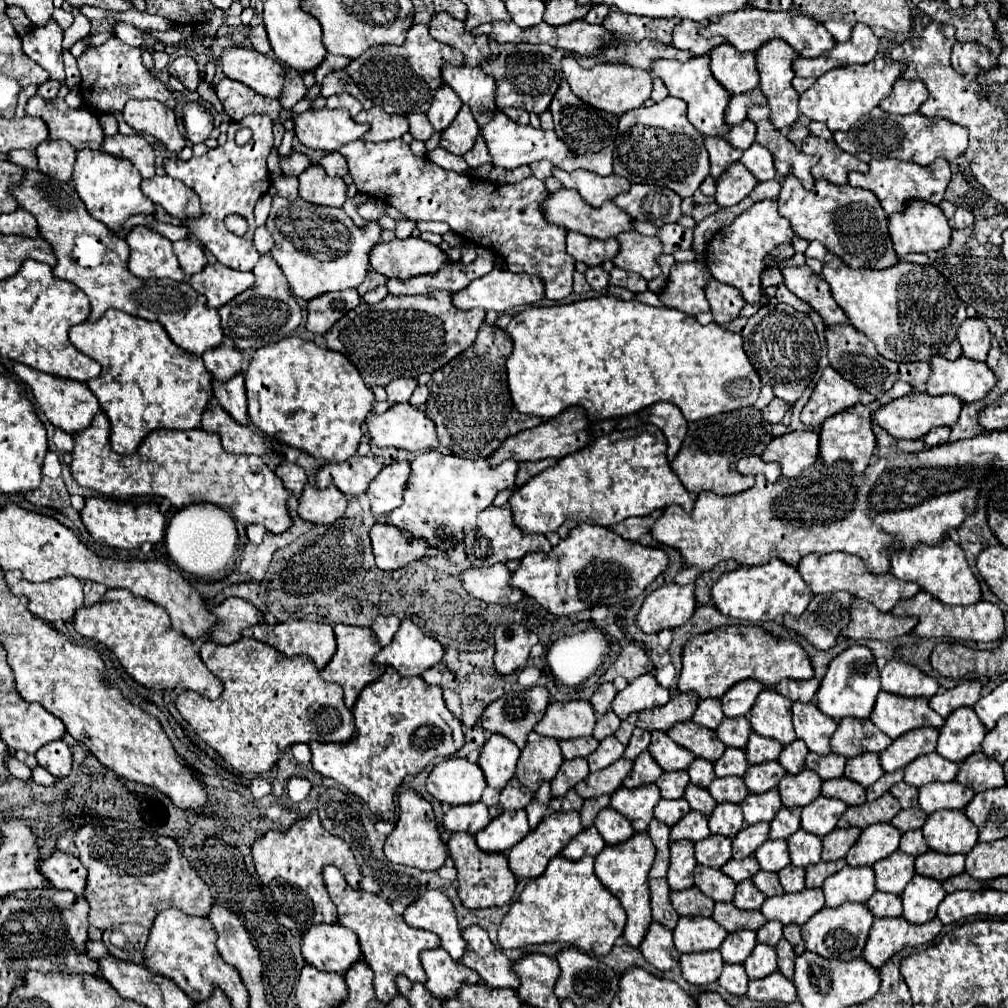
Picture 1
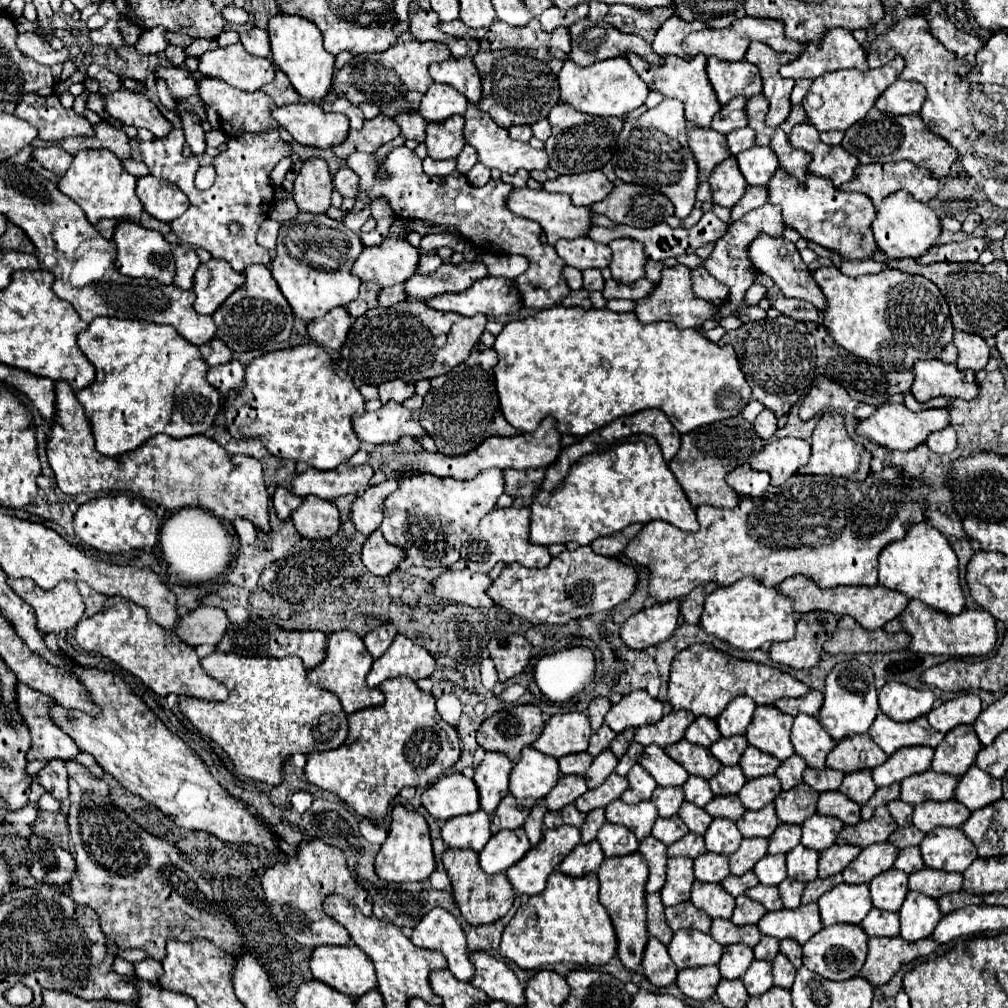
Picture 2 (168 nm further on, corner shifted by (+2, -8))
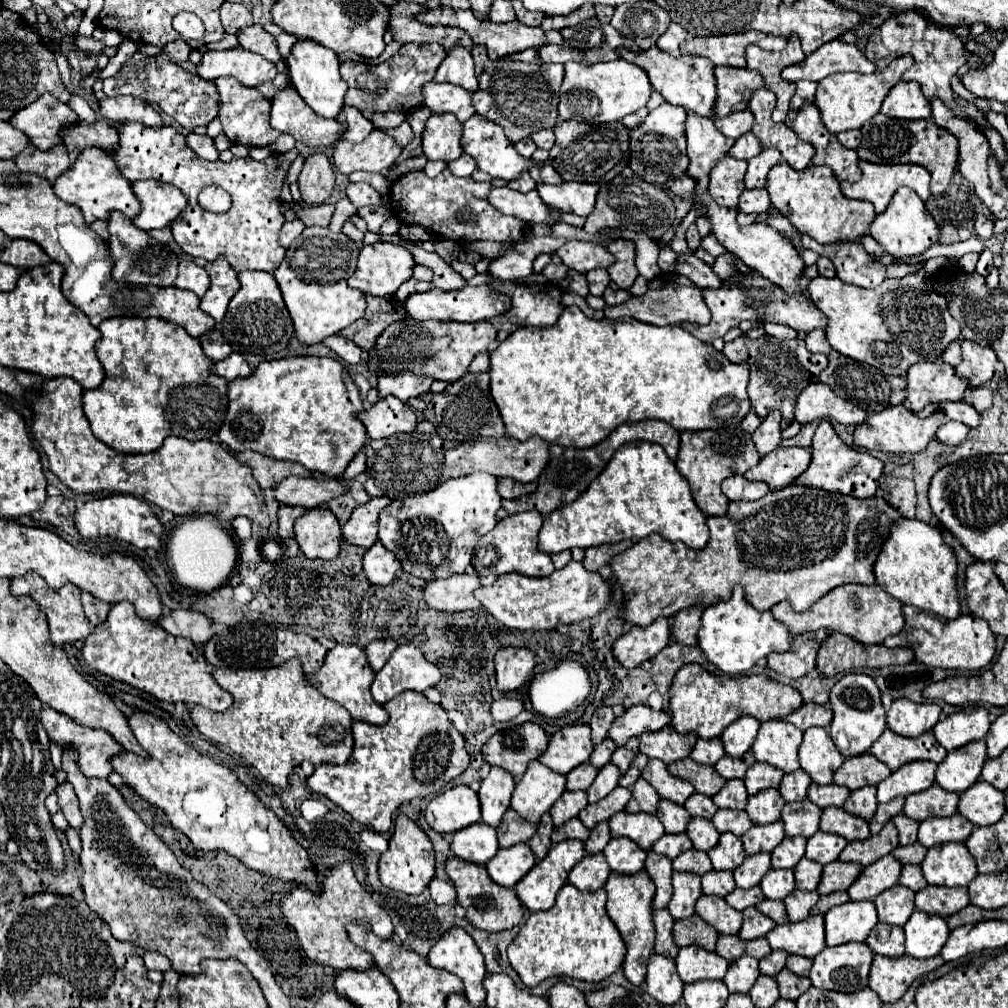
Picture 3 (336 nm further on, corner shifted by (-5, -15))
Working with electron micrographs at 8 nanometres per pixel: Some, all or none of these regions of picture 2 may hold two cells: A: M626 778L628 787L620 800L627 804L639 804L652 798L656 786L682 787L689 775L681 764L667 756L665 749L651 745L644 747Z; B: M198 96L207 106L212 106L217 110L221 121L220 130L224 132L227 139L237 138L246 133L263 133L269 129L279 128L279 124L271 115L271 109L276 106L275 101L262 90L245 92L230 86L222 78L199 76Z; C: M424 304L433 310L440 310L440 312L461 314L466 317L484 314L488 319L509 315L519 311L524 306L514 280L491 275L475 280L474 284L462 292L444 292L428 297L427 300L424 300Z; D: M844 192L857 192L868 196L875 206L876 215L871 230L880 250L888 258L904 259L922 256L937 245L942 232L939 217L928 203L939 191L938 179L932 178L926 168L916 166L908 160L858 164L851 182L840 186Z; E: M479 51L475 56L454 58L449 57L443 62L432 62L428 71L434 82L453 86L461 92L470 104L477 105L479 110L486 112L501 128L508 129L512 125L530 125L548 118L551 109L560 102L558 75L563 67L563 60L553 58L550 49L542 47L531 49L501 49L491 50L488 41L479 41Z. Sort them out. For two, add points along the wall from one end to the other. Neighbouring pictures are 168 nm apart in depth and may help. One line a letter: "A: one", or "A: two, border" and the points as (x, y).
A: two, border (637, 763), (649, 774), (658, 785)
B: one
C: one
D: two, border (927, 203), (916, 199), (906, 189), (902, 188), (892, 191), (879, 204), (878, 209)
E: two, border (472, 57), (481, 85), (480, 97), (476, 104)

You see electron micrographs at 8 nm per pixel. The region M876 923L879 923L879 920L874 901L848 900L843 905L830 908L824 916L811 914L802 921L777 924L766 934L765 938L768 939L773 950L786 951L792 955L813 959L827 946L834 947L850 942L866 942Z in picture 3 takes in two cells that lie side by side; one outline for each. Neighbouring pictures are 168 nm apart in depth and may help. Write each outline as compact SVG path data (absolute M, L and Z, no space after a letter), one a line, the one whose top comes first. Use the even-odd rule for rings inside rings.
M851 901L830 908L824 914L826 946L850 942L866 942L876 923L879 923L874 901Z
M811 914L802 921L775 925L766 934L773 950L813 959L826 948L825 920L822 915Z

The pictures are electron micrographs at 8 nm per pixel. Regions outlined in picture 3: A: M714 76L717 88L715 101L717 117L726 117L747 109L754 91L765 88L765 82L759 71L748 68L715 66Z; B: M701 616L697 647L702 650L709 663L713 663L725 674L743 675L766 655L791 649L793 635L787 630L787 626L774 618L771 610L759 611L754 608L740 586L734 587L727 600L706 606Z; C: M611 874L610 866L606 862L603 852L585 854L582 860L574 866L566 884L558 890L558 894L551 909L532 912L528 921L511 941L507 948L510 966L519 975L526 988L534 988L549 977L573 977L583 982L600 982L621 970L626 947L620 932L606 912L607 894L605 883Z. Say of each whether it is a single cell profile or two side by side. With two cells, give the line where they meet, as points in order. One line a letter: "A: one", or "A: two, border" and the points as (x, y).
A: one
B: one
C: two, border (567, 882), (585, 891), (602, 888)

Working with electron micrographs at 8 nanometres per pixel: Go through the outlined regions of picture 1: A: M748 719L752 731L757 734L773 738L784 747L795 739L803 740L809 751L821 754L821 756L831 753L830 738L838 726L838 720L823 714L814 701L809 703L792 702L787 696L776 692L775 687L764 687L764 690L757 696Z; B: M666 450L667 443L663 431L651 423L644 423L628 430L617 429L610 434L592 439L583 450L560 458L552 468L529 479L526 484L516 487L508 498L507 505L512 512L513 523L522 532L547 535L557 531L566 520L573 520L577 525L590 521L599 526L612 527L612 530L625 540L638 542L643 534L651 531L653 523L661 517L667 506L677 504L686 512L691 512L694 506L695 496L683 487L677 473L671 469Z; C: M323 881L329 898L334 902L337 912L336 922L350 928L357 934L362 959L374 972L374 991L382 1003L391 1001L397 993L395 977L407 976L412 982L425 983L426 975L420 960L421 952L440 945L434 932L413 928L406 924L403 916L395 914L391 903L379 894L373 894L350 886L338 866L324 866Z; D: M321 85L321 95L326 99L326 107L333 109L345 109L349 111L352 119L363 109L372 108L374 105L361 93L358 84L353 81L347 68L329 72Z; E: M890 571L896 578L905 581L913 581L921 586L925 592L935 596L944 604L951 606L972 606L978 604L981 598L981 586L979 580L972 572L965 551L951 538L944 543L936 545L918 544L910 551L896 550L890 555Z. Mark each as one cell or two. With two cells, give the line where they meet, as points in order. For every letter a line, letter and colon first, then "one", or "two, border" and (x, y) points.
A: two, border (793, 702), (791, 705), (791, 722), (797, 738)
B: two, border (663, 509), (657, 508), (647, 515), (625, 518), (611, 526)
C: one
D: two, border (326, 99), (334, 93), (348, 92), (364, 108)
E: one

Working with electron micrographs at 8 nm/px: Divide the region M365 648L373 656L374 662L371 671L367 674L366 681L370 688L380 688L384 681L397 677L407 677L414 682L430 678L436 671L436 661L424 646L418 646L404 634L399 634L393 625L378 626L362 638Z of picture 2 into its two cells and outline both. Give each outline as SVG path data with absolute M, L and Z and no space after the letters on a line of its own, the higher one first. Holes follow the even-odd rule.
M393 625L378 626L372 632L368 632L362 640L373 659L376 659L383 656L383 653L391 646L396 634L398 632Z
M396 634L383 656L374 659L366 681L370 688L380 688L384 681L407 677L414 682L430 678L436 661L424 646L418 646L404 634Z

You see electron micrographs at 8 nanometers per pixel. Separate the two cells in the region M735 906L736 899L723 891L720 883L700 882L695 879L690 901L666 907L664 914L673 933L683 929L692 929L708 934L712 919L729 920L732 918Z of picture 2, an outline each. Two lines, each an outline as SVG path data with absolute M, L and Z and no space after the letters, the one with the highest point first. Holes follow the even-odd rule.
M697 879L692 886L690 902L712 919L729 920L736 906L736 899L723 891L720 883L700 882Z
M690 901L666 907L664 914L673 933L683 929L692 929L708 934L711 929L712 918L705 912L699 911L699 908Z

